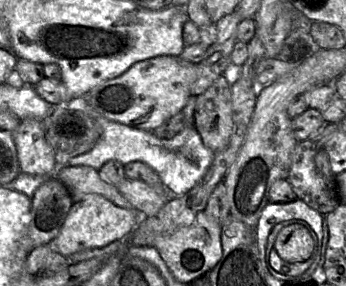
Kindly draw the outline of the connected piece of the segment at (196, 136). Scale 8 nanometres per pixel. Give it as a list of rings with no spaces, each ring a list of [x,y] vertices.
[[[84,96],[75,97],[64,106],[79,110],[91,116],[101,128],[101,137],[90,151],[71,158],[68,166],[89,166],[96,170],[110,160],[128,164],[141,161],[152,167],[160,176],[167,190],[172,196],[181,196],[193,188],[207,172],[215,152],[205,146],[202,138],[194,126],[194,109],[197,96],[190,96],[186,105],[181,110],[188,125],[176,136],[170,139],[161,139],[153,131],[145,131],[130,127],[105,118],[88,104]]]

